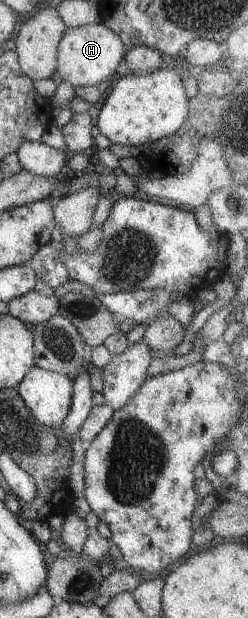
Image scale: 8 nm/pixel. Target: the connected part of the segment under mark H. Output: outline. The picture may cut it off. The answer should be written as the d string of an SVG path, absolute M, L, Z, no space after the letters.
M102 23L67 28L58 46L57 71L63 82L68 82L74 88L98 84L114 74L123 60L125 50L122 40Z

